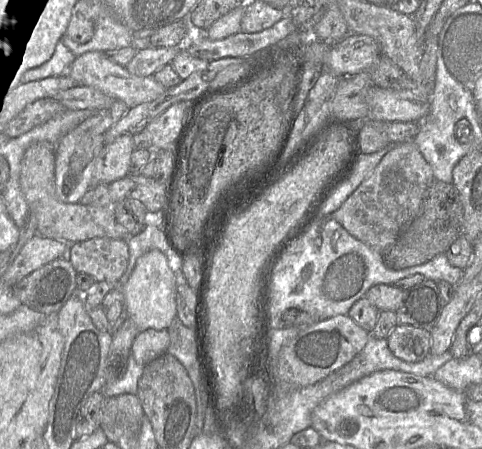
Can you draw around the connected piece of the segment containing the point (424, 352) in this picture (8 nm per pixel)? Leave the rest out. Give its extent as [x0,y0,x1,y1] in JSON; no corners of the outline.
[386,325,431,363]

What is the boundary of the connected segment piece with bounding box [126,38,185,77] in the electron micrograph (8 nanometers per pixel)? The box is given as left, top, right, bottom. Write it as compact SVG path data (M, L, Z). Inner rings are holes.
M184 38L178 45L173 47L138 50L134 58L126 65L126 68L136 76L153 76L158 70L167 64L171 64L182 49L185 49Z

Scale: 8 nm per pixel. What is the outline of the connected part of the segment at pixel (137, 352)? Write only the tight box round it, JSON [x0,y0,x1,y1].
[131,329,170,366]

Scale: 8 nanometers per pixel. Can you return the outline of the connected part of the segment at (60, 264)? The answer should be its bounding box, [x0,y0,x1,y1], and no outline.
[13,258,77,315]

